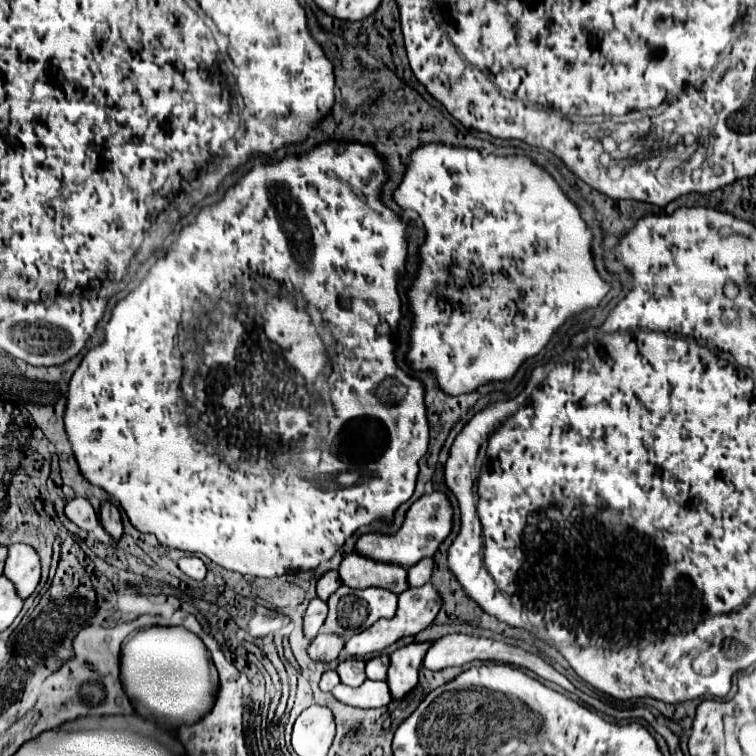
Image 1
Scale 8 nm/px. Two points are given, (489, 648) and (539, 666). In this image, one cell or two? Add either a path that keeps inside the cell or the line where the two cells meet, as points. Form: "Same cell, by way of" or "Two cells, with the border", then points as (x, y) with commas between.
Same cell, by way of (514, 655)

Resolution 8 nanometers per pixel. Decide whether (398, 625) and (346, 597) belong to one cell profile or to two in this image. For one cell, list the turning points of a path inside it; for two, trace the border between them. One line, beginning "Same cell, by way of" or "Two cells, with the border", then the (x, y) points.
Two cells, with the border (345, 642), (355, 634), (360, 634), (367, 630), (367, 628), (370, 628), (377, 620), (392, 618), (397, 609), (398, 595)

